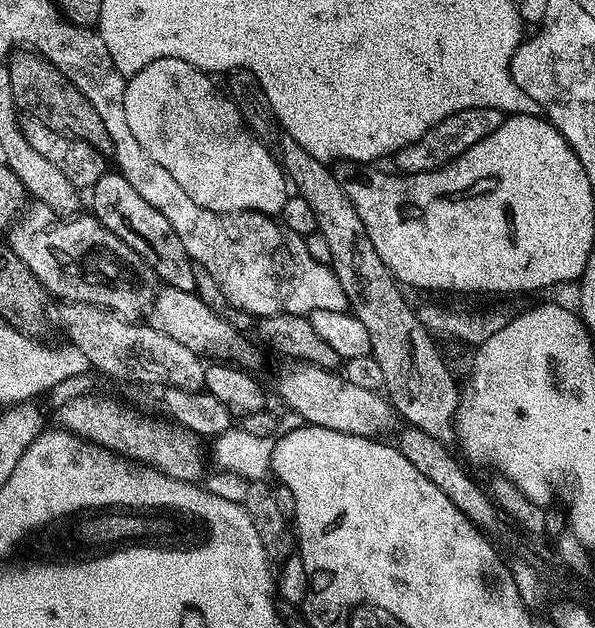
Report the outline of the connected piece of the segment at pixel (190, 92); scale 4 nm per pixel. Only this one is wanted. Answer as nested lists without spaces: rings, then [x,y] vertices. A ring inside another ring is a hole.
[[[158,58],[138,70],[138,74],[127,77],[124,86],[126,122],[134,138],[138,138],[142,150],[146,150],[158,166],[165,168],[198,206],[221,214],[283,213],[290,195],[290,184],[283,167],[248,131],[236,105],[212,85],[212,80],[209,73],[200,71],[190,62],[182,62],[182,58]]]

